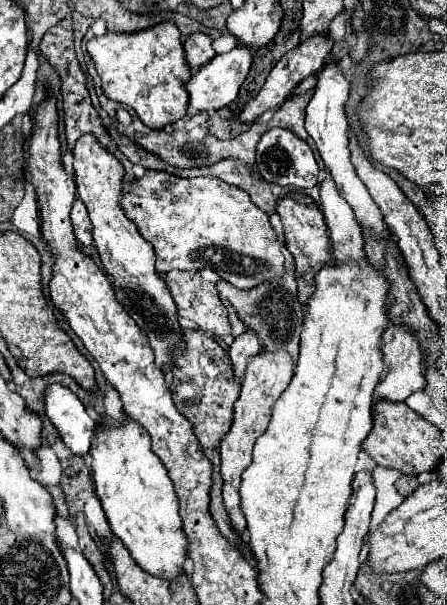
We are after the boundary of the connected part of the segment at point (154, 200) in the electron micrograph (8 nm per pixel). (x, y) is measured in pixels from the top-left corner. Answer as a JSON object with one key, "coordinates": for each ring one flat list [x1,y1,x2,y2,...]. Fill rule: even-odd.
{"coordinates":[[147,171,141,179,133,179,129,189,121,197,123,213,137,225,145,241,153,245,157,255,157,273,171,269,213,269,221,279,239,289,251,289,267,279,281,277,285,267,285,245,277,241,277,235,269,223,269,217,251,203,249,195,239,187,227,185,217,177,193,177,183,179,165,171]]}

